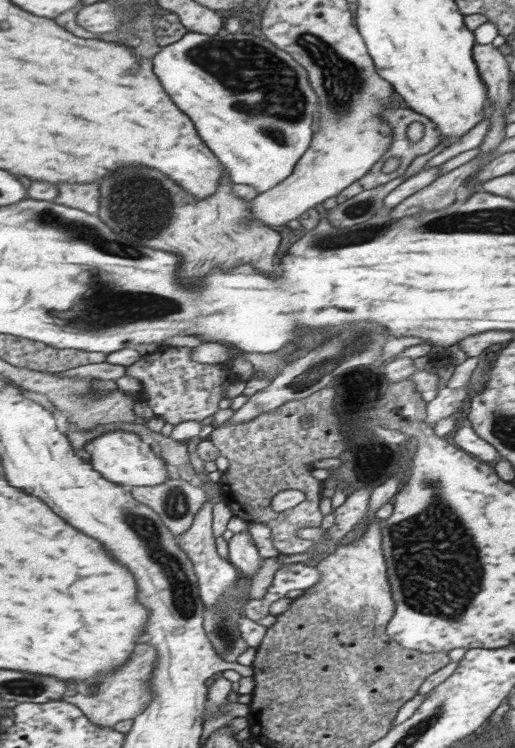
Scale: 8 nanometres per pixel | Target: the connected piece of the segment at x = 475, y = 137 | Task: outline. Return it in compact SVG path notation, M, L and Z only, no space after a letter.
M486 119L478 125L474 125L465 136L460 137L449 149L443 150L437 156L434 156L426 166L424 170L430 168L440 167L451 158L459 155L461 152L466 152L477 147L480 147L488 134L489 128L491 127L491 120Z

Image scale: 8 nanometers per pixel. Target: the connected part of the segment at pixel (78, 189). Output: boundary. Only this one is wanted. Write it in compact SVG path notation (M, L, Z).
M60 184L62 194L55 200L57 203L70 208L78 208L79 210L86 210L90 214L100 210L100 184Z

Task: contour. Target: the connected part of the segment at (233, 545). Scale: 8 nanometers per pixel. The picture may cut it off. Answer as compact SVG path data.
M242 531L233 536L228 541L229 553L226 559L240 572L240 577L248 580L256 575L262 566L258 547L253 541L253 536L249 531Z

